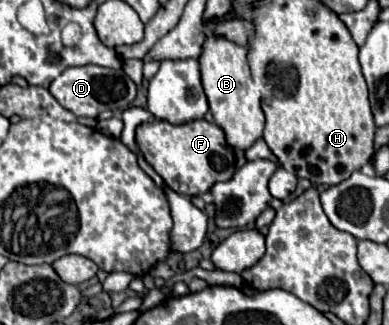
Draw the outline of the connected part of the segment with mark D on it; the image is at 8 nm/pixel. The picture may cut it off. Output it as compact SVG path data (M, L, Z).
M88 64L84 68L68 68L64 76L58 76L50 84L52 96L70 112L76 116L90 116L96 118L102 110L112 112L124 112L132 106L138 94L138 86L130 76L126 76L124 70L112 70L112 68L100 68L94 64Z

